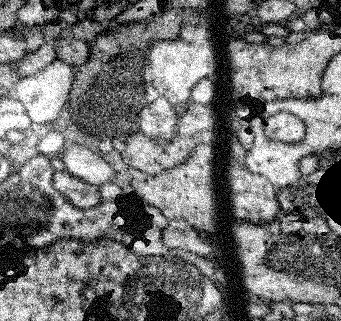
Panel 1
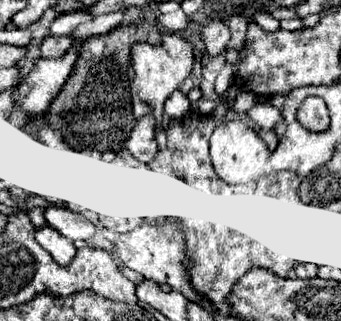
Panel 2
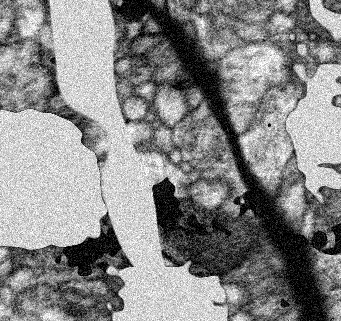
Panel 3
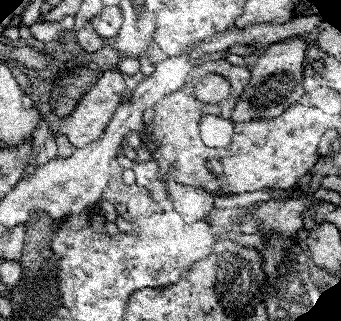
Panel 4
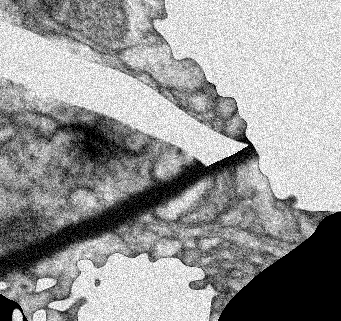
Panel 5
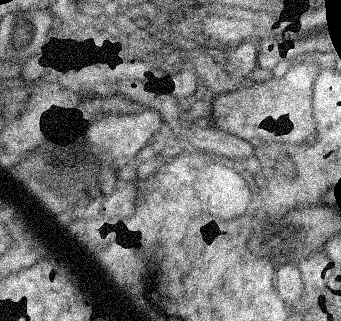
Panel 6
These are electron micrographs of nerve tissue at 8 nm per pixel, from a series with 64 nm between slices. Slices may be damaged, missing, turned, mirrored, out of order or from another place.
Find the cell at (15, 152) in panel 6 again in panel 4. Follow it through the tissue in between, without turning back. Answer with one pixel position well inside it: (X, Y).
(17, 124)

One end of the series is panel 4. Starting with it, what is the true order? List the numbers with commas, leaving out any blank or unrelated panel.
4, 5, 6, 2, 1, 3

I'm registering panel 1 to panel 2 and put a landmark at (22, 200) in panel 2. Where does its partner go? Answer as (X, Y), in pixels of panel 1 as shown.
(47, 142)

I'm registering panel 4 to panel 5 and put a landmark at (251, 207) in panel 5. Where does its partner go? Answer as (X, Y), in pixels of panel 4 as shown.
(23, 94)

